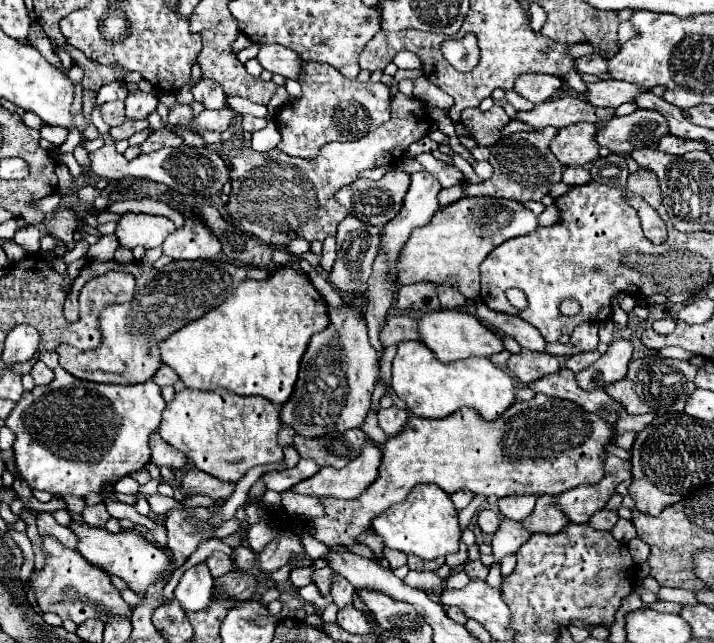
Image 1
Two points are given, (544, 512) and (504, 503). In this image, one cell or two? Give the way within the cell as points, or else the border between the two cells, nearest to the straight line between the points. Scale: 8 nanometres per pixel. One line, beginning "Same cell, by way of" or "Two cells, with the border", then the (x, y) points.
Two cells, with the border (520, 523), (521, 521), (524, 521), (528, 516), (530, 516), (530, 514), (532, 514), (532, 512), (534, 511), (537, 497)

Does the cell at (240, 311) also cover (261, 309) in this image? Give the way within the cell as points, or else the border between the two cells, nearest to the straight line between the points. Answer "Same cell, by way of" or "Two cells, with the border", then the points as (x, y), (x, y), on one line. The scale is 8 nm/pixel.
Same cell, by way of (251, 308)

